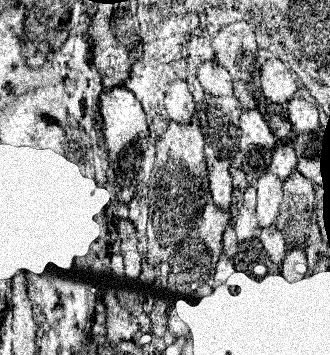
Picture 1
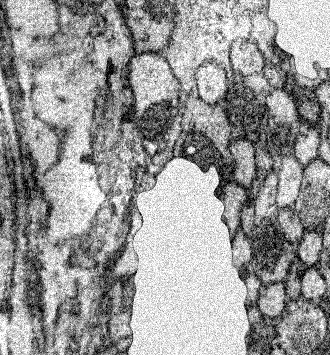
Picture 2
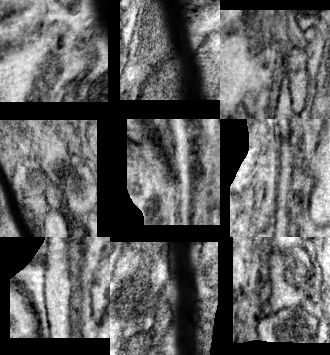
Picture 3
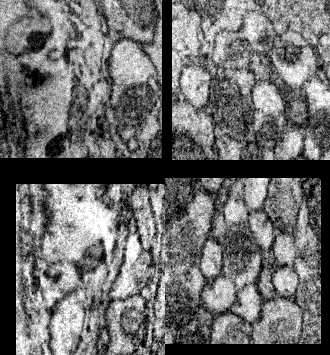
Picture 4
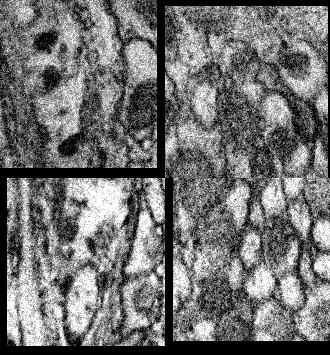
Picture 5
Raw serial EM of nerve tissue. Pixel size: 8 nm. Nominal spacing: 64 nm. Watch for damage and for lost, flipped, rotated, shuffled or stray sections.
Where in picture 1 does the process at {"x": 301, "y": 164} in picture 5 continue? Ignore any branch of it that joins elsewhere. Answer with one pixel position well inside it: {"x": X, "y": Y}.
{"x": 284, "y": 163}

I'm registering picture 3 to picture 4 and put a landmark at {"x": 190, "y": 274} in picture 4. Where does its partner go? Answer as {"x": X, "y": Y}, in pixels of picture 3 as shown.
{"x": 157, "y": 272}

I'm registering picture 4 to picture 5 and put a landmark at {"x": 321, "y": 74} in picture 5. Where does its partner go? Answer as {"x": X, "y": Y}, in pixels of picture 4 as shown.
{"x": 314, "y": 68}

